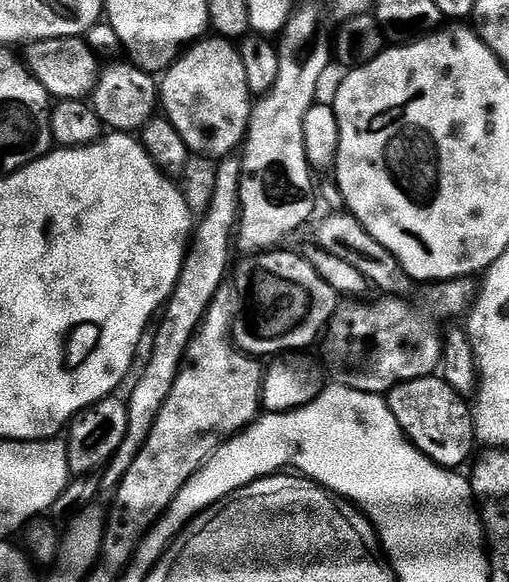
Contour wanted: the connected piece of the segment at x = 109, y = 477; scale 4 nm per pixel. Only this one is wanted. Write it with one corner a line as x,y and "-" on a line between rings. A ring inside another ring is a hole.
230,155
218,163
216,186
212,194
209,210
201,216
191,244
187,251
177,286
170,294
161,318
155,327
154,344
150,357
145,361
145,368
133,388
130,398
127,397
128,432
121,441
120,448
106,464
101,473
102,490
112,492
122,482
133,460
142,451
147,442
163,404
171,395
175,380
183,366
190,341
196,335
201,322
213,302
213,298
222,289
224,276
230,262
230,252
234,250
234,235
239,222
240,182
242,178
242,161
237,155

